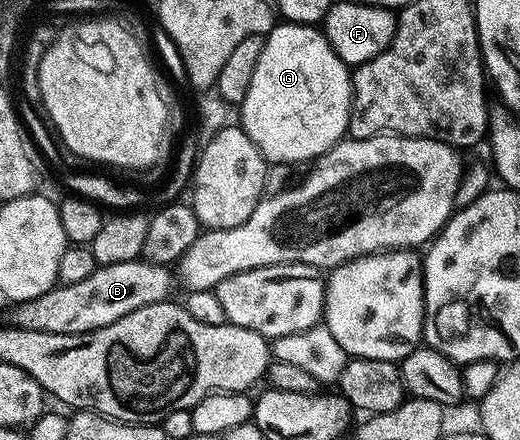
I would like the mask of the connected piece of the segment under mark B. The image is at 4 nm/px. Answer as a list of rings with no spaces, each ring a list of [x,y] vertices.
[[[143,258],[96,267],[89,278],[74,286],[56,286],[37,298],[22,301],[18,305],[18,323],[38,332],[92,332],[125,318],[125,314],[133,314],[133,310],[141,310],[141,306],[164,303],[171,292],[170,271],[168,265],[151,264]]]

